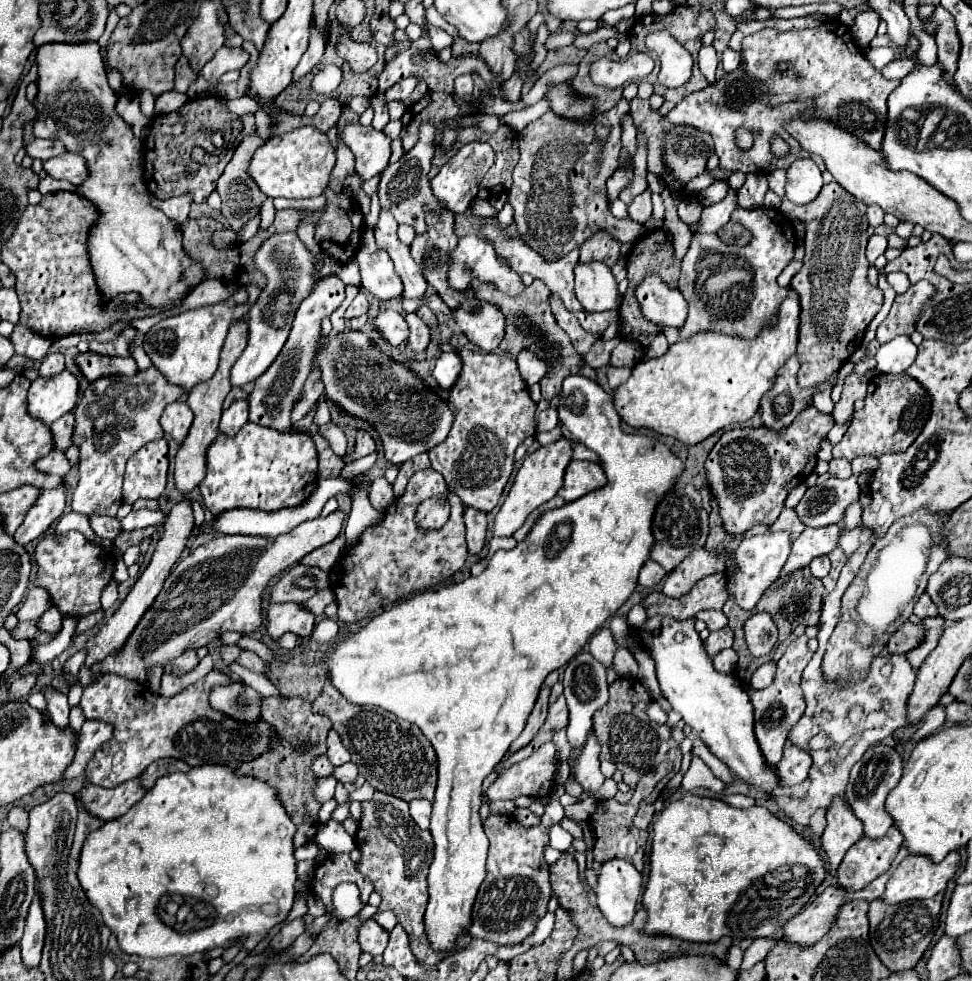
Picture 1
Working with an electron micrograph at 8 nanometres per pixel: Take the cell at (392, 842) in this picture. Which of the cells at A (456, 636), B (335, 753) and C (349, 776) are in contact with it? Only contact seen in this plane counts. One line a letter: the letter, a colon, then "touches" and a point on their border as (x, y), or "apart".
A: touches (428, 895)
B: apart
C: apart

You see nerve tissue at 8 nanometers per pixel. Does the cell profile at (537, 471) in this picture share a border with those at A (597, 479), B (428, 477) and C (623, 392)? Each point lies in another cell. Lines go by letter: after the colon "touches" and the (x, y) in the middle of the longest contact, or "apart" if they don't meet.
A: touches (563, 477)
B: apart
C: apart

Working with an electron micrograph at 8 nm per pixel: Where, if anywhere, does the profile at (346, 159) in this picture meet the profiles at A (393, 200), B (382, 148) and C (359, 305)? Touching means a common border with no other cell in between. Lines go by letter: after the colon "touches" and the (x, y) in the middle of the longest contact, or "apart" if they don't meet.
A: apart
B: touches (350, 150)
C: apart

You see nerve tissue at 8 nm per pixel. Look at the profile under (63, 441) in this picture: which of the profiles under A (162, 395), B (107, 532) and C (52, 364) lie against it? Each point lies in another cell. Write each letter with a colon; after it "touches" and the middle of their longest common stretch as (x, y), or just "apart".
A: touches (74, 427)
B: apart
C: apart

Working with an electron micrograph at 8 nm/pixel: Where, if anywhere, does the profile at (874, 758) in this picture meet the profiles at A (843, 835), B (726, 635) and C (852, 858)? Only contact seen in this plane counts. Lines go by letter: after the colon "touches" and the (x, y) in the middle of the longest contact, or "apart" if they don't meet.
A: touches (854, 813)
B: apart
C: touches (878, 837)

